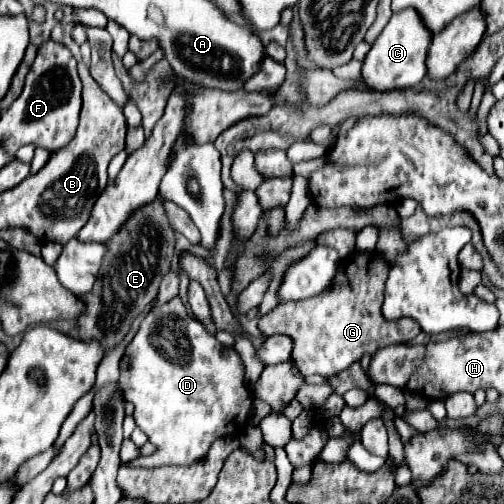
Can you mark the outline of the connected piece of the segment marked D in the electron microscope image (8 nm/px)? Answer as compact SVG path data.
M174 297L170 303L152 309L152 311L144 317L144 321L140 323L140 331L136 333L136 337L134 337L132 343L130 343L130 355L134 355L134 363L130 363L130 375L120 375L120 383L122 383L122 387L126 387L126 401L134 403L134 407L136 407L136 409L134 409L136 425L148 435L148 441L156 445L156 451L154 451L152 455L148 455L148 457L142 457L142 455L140 455L140 457L136 457L136 459L132 459L132 461L128 461L128 463L122 463L122 467L154 469L154 467L162 467L162 465L190 465L190 463L198 463L198 459L202 459L202 455L206 455L206 451L210 449L210 445L212 445L216 439L226 437L226 435L236 435L236 433L240 433L240 431L246 427L246 423L250 421L254 397L252 397L250 387L246 385L246 379L244 379L244 363L242 363L238 351L236 351L234 347L224 347L222 343L218 343L216 337L210 335L202 323L198 323L196 319L192 319L192 317L188 315L188 309L186 309L186 305L182 303L180 297Z

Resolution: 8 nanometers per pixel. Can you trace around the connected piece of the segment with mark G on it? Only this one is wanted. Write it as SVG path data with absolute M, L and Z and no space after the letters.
M354 251L350 257L340 261L332 283L326 287L326 291L322 291L322 295L280 303L260 319L258 327L264 335L278 333L292 339L296 345L292 349L292 357L304 377L338 375L352 363L360 361L362 355L374 355L382 347L406 343L422 331L410 317L388 321L382 315L388 271L390 265L378 251Z

